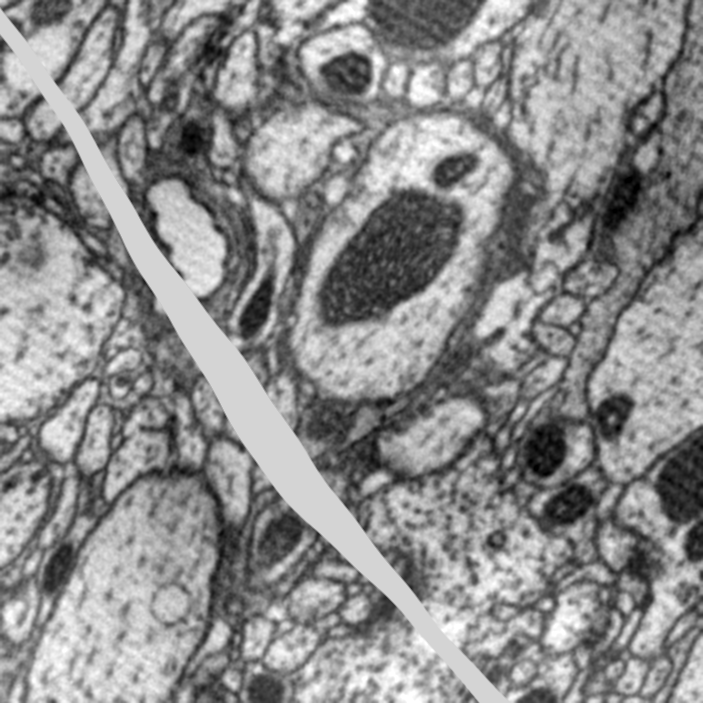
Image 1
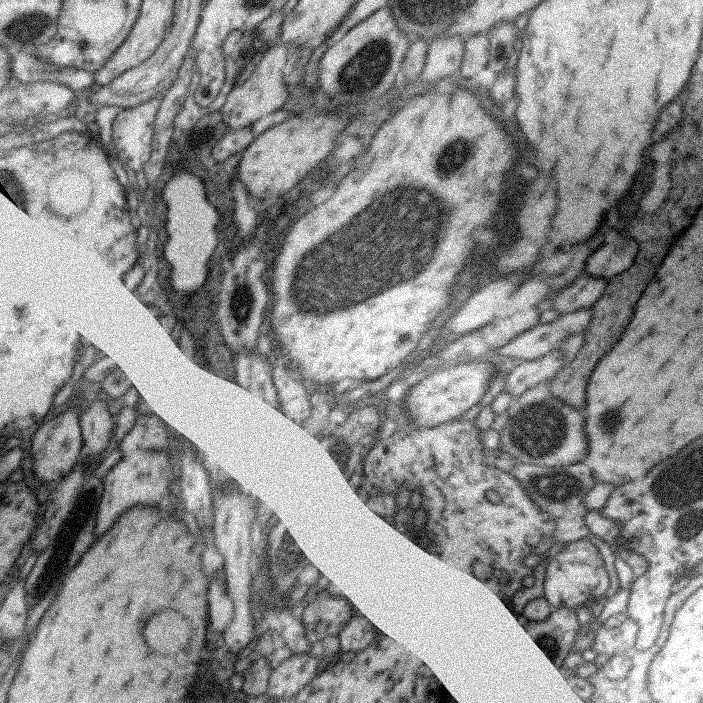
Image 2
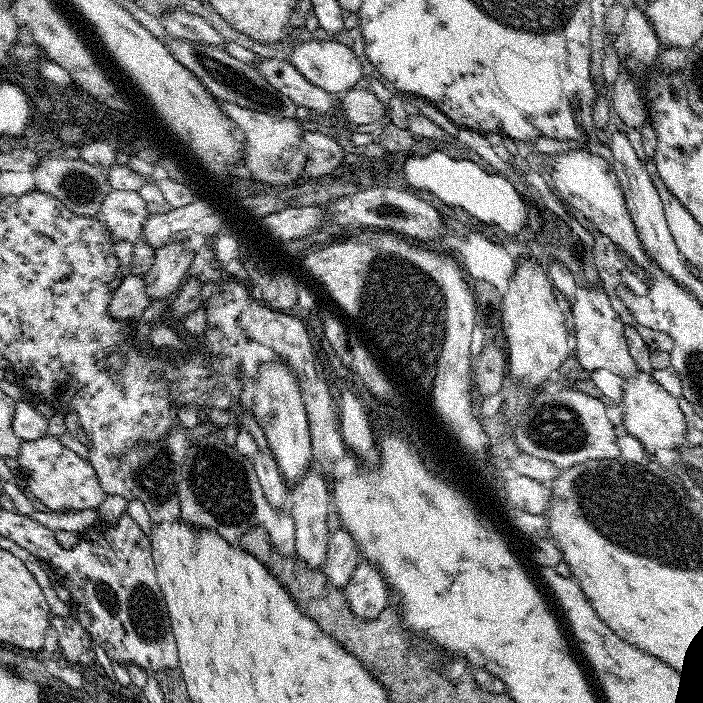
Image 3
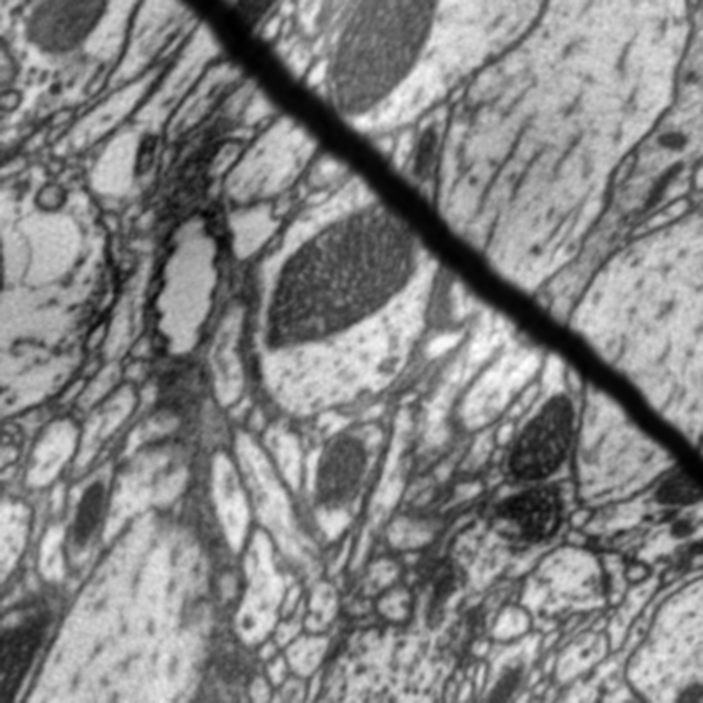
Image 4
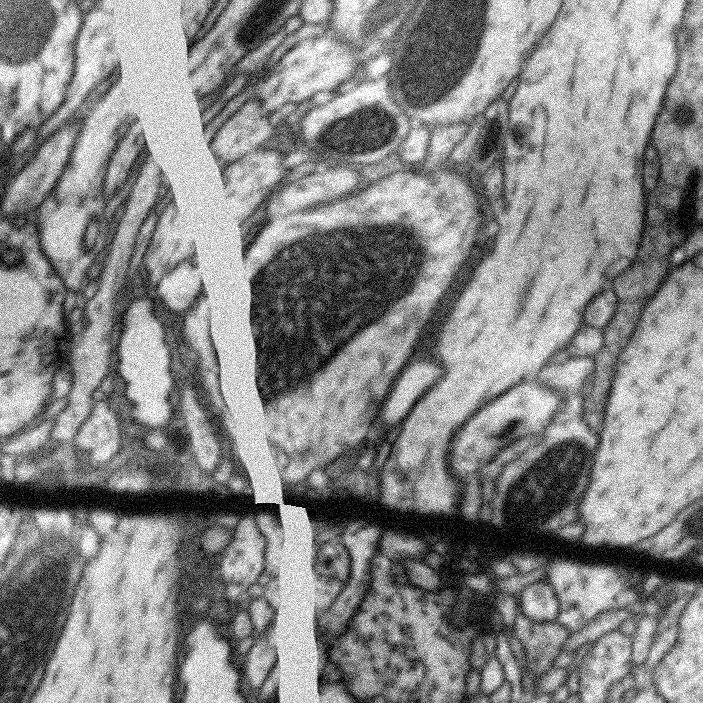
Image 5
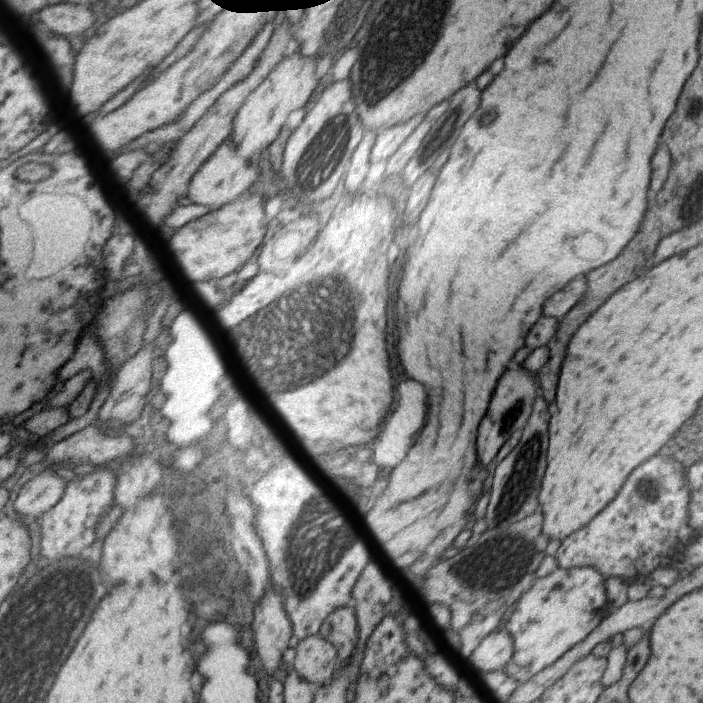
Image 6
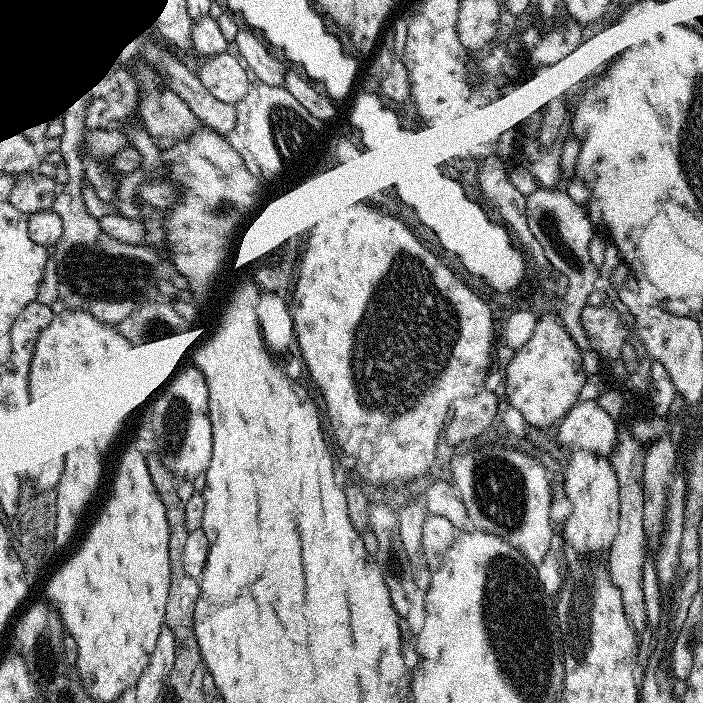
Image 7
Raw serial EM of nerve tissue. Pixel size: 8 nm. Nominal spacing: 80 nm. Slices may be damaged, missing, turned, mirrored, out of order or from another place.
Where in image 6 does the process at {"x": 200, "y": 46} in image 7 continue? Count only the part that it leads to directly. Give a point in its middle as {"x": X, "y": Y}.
{"x": 296, "y": 697}

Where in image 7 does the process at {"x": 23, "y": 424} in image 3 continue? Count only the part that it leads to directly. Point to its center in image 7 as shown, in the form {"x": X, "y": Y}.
{"x": 45, "y": 227}

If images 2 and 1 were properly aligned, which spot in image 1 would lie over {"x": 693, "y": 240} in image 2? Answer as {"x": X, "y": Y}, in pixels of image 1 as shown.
{"x": 668, "y": 267}

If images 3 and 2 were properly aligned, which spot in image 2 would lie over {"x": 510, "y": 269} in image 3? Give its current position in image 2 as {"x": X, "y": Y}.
{"x": 241, "y": 205}

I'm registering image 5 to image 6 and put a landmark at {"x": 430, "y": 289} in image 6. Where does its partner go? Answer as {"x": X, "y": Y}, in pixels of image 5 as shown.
{"x": 499, "y": 279}

